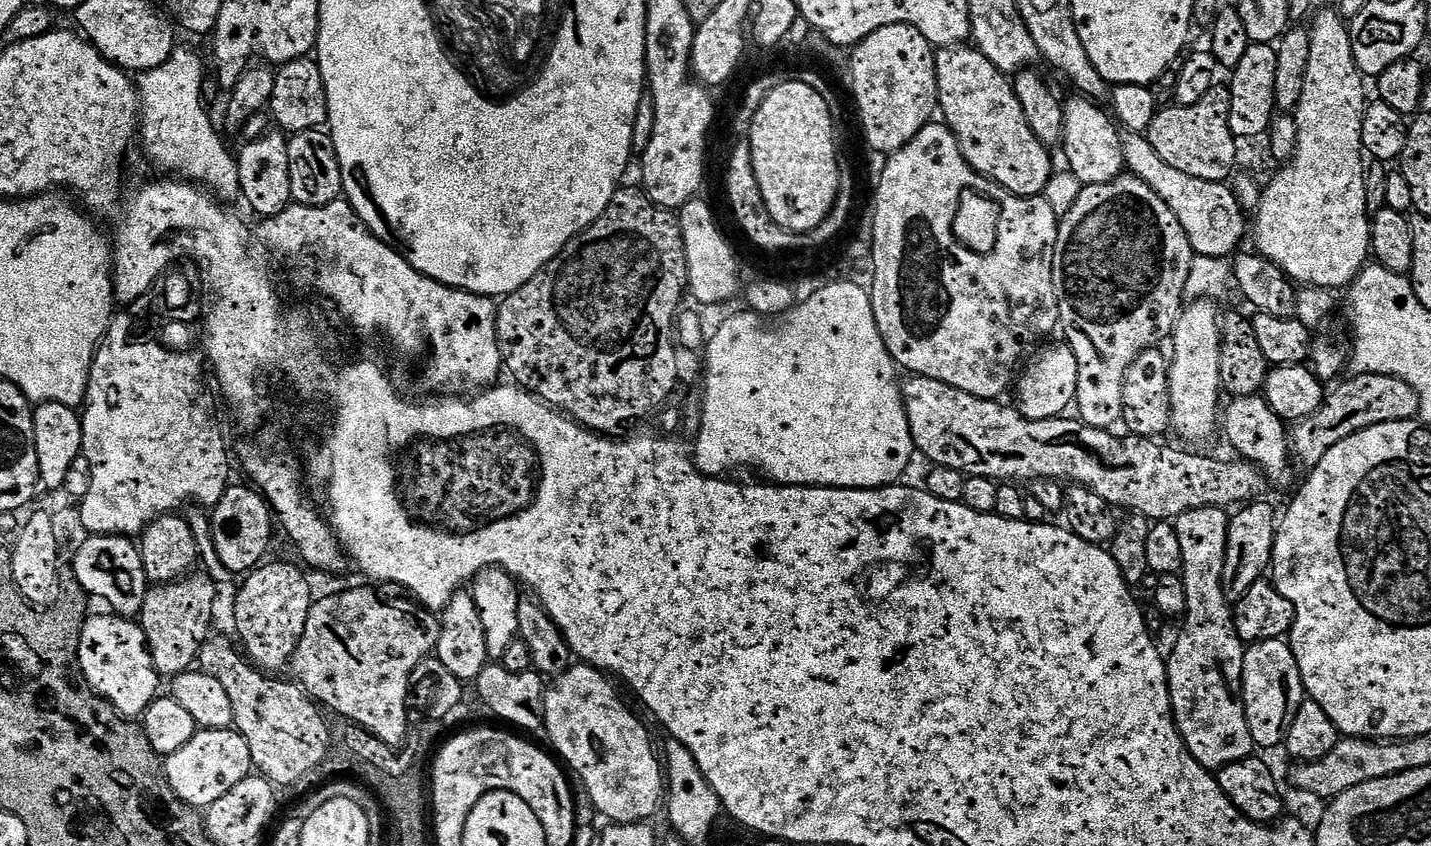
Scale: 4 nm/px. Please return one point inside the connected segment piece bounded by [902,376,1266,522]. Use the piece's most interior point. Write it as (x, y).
(978, 437)

